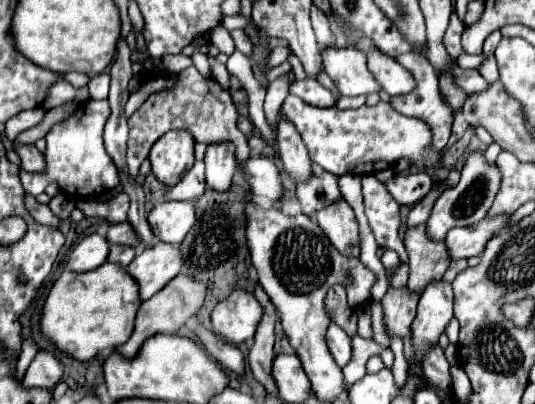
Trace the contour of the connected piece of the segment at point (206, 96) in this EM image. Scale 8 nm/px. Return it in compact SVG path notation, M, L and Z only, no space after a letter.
M195 66L183 70L179 74L179 84L169 92L159 92L147 98L147 102L129 118L129 140L127 140L127 170L129 176L139 174L141 162L149 156L151 146L169 130L187 130L195 142L215 144L215 142L231 142L235 144L237 164L243 164L251 156L251 148L247 146L247 136L237 128L237 110L231 100L231 94L223 90L217 82L203 78Z

